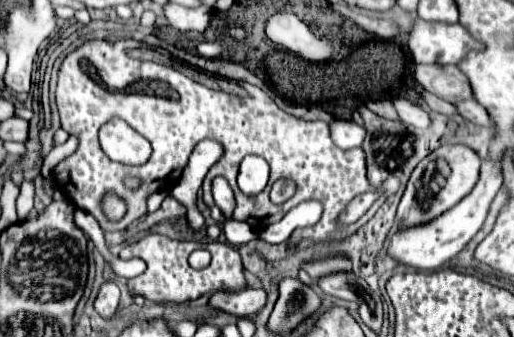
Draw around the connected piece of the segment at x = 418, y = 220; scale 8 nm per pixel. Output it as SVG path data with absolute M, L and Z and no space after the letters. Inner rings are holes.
M454 144L454 146L442 146L442 148L434 150L428 158L424 158L414 168L414 172L410 176L410 182L406 186L406 192L404 192L402 200L400 200L398 214L396 214L398 228L406 230L406 228L414 228L414 226L432 222L434 218L438 218L440 214L444 214L446 210L456 206L476 186L478 174L480 174L480 166L482 166L482 160L468 146ZM438 160L442 160L444 166L446 166L444 170L438 170L438 172L442 172L440 182L436 182L438 176L436 176L436 166L434 166Z

